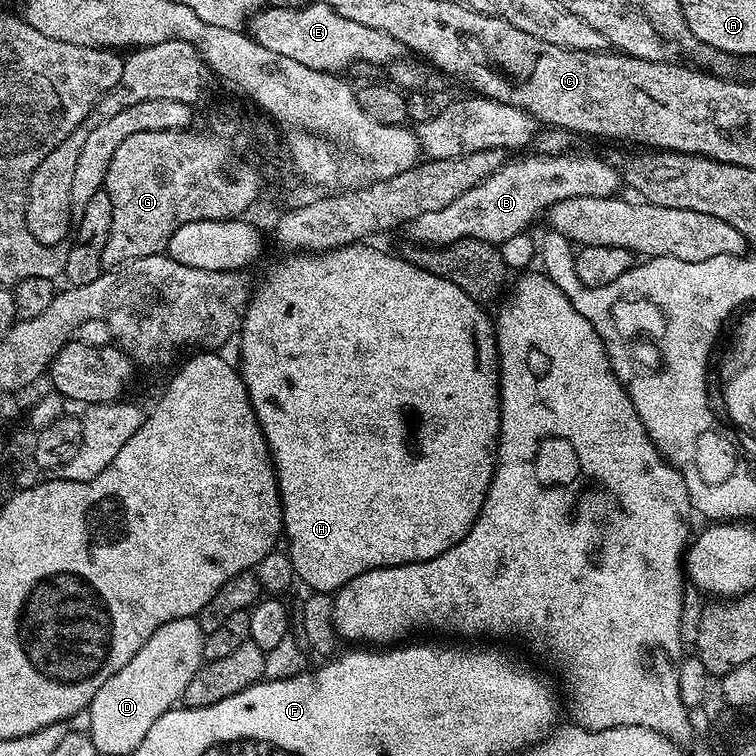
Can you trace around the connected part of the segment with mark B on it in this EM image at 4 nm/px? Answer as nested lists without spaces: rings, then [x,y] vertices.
[[[569,150],[553,156],[520,154],[517,160],[509,159],[486,179],[478,182],[442,210],[430,210],[411,221],[412,236],[420,246],[443,246],[459,240],[481,240],[504,246],[507,240],[515,241],[536,219],[543,217],[554,202],[566,198],[602,198],[615,196],[621,190],[622,176],[612,169],[608,160],[592,152]]]

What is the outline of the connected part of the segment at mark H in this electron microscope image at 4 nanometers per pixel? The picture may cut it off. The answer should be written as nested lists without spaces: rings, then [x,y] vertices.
[[[357,242],[346,244],[341,248],[330,248],[323,252],[306,252],[303,254],[285,255],[285,260],[280,260],[264,276],[264,281],[255,289],[251,289],[246,301],[246,307],[242,312],[242,319],[238,329],[238,341],[240,340],[240,364],[238,371],[244,380],[244,385],[248,391],[248,397],[252,403],[254,414],[260,423],[260,429],[264,435],[264,440],[268,444],[268,449],[272,455],[272,464],[276,467],[276,481],[280,491],[280,505],[284,515],[283,539],[288,540],[286,551],[292,560],[292,568],[296,571],[296,580],[304,583],[308,590],[327,590],[335,594],[346,582],[358,578],[358,574],[366,574],[375,568],[393,568],[399,564],[413,564],[422,562],[430,558],[436,558],[450,546],[462,542],[474,526],[478,514],[482,510],[482,502],[488,493],[488,487],[492,481],[492,471],[496,465],[496,442],[500,439],[500,359],[496,353],[496,334],[493,321],[487,316],[485,309],[476,303],[470,294],[466,294],[454,282],[442,278],[438,274],[428,272],[412,263],[411,259],[400,256],[387,256],[380,248],[371,248],[371,243]]]

